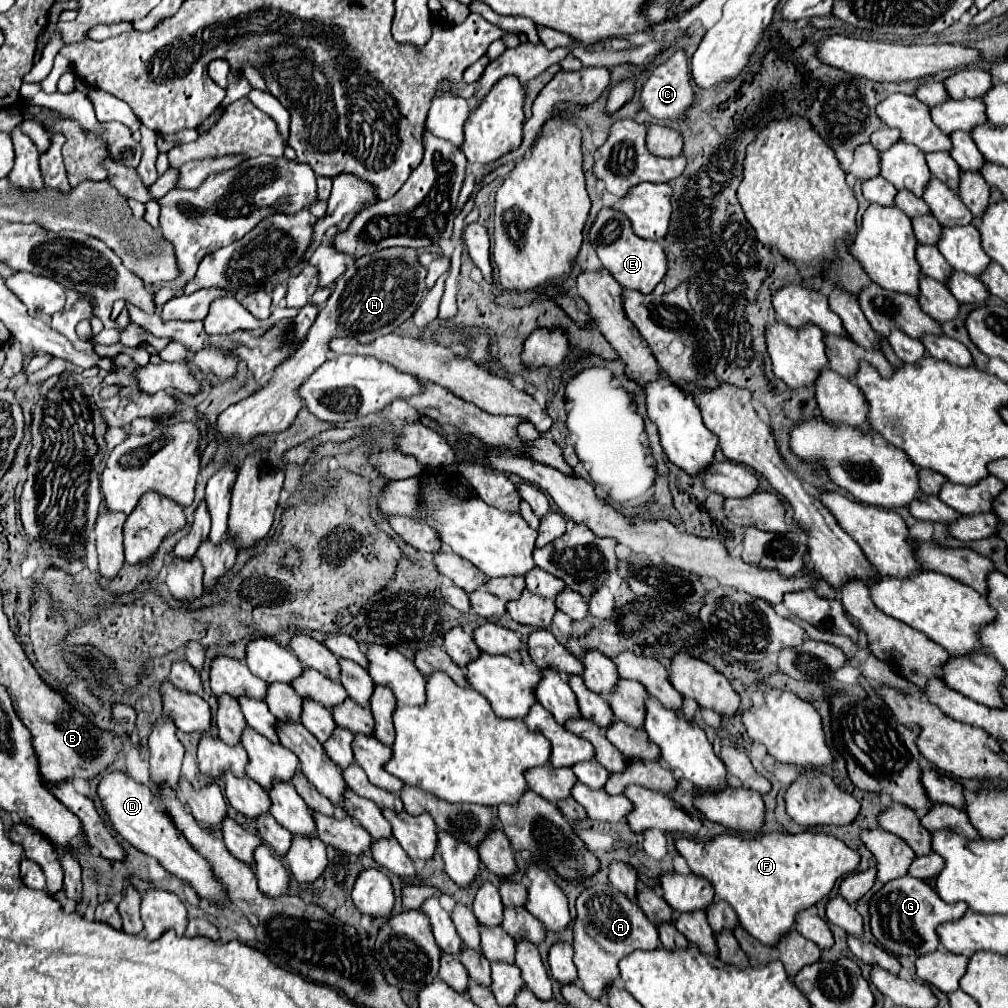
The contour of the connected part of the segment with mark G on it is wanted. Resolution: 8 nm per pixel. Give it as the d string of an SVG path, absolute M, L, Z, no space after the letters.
M904 876L884 884L884 888L870 900L870 928L882 948L892 952L894 956L924 956L940 946L940 938L936 932L938 926L960 920L966 910L966 902L946 904L938 896L938 892L924 880Z

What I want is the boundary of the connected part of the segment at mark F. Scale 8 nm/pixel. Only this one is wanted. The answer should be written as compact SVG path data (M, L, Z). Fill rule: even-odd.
M802 832L802 834L760 834L758 838L752 834L720 834L710 842L694 842L688 838L680 838L676 842L678 852L682 852L684 860L688 862L690 870L700 878L708 880L714 888L718 900L728 902L734 912L738 914L740 926L746 928L756 940L766 946L776 946L796 924L796 916L802 910L816 906L822 898L826 898L834 884L844 876L856 872L860 864L860 854L848 848L844 842L836 840L834 836L820 834L820 832Z

